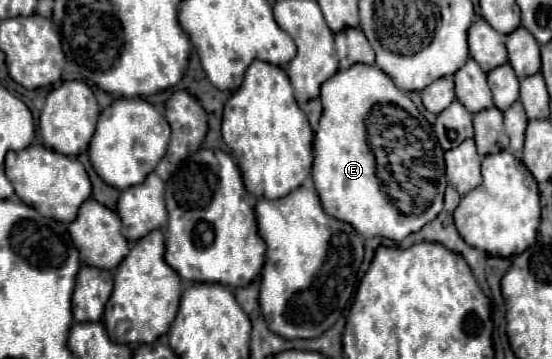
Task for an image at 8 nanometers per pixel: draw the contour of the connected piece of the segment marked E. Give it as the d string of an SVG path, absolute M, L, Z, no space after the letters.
M355 64L347 70L339 70L321 86L323 114L319 118L319 128L313 138L313 182L317 194L323 202L327 214L349 222L361 236L383 236L401 242L407 234L421 230L435 214L443 209L447 180L441 176L437 182L435 200L419 214L401 214L389 201L387 192L381 190L379 178L375 176L375 156L369 150L365 136L365 118L375 102L395 102L405 108L411 116L419 116L415 104L407 98L403 90L395 90L395 84L383 70L375 64Z

